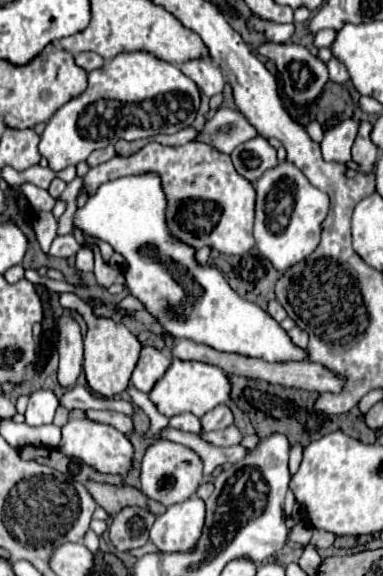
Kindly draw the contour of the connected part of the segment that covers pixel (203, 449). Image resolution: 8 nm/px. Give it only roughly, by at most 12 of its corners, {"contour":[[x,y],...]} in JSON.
{"contour":[[164,428],[160,438],[192,448],[212,474],[244,458],[246,448],[216,448],[200,434]]}

